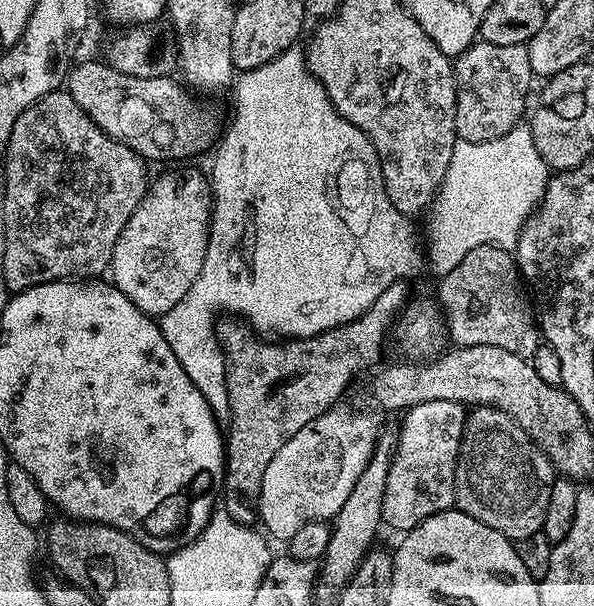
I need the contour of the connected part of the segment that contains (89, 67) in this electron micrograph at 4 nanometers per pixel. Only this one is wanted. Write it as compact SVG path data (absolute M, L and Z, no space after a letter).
M102 59L87 60L84 64L76 63L74 67L68 71L65 77L65 91L73 98L73 102L77 102L77 106L81 106L81 110L85 110L85 114L89 114L89 118L96 124L103 133L109 138L113 138L117 142L121 142L125 146L129 146L129 150L133 150L139 156L142 156L144 161L152 162L151 160L183 160L186 156L195 156L198 152L203 152L212 147L218 141L221 135L221 124L219 128L219 112L215 108L210 108L207 104L202 104L178 79L171 76L162 76L161 78L137 78L129 74L121 74L117 70L113 70Z

